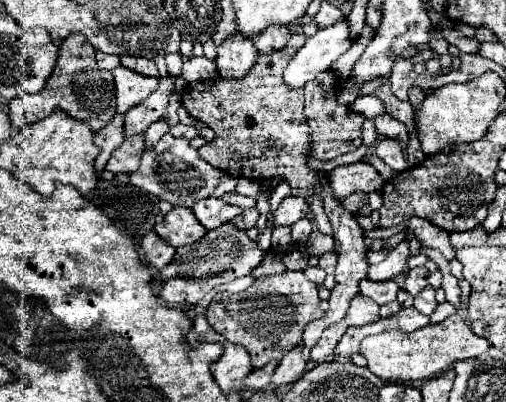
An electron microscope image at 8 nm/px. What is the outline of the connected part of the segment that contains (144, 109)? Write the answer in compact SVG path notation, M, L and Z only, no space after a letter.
M168 73L168 77L164 77L158 85L158 89L144 99L140 105L132 107L124 117L124 137L130 137L134 133L144 133L148 129L150 123L156 123L162 119L166 105L170 101L170 95L174 93L174 77Z

